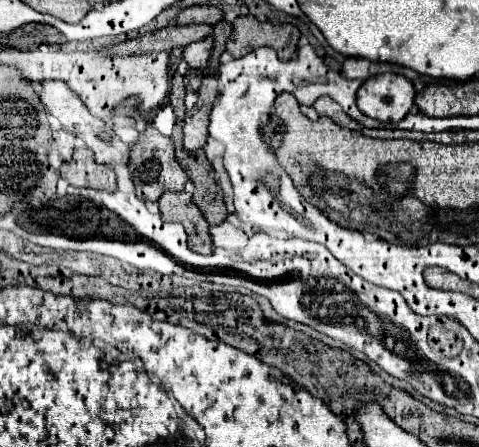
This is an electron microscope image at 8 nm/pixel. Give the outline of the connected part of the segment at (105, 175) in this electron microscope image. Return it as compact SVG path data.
M90 148L74 150L70 162L62 162L60 176L68 180L72 186L84 188L98 188L98 190L116 190L116 176L114 170L106 164L98 164L90 152Z

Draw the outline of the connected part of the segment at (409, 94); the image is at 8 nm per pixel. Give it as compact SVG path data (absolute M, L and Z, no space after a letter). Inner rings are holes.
M378 74L362 82L356 94L362 114L380 122L398 122L414 104L414 86L402 74Z

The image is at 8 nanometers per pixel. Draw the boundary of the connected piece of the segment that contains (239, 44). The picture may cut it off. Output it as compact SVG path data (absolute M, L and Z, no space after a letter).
M238 16L234 20L234 30L230 40L226 42L226 50L234 58L242 58L244 54L252 52L260 46L270 46L278 52L278 58L288 60L296 52L296 42L300 32L292 24L274 26L270 22L258 22L254 16Z

